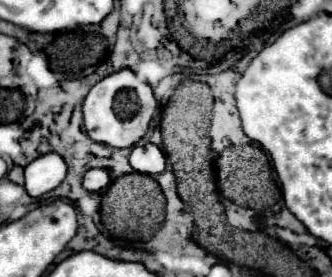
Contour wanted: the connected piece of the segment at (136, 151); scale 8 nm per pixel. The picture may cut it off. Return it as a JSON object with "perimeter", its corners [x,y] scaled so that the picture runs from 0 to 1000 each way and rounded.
{"perimeter":[[[461,516],[401,531],[389,588],[413,625],[437,625],[437,632],[479,632],[497,617],[497,560]]]}

